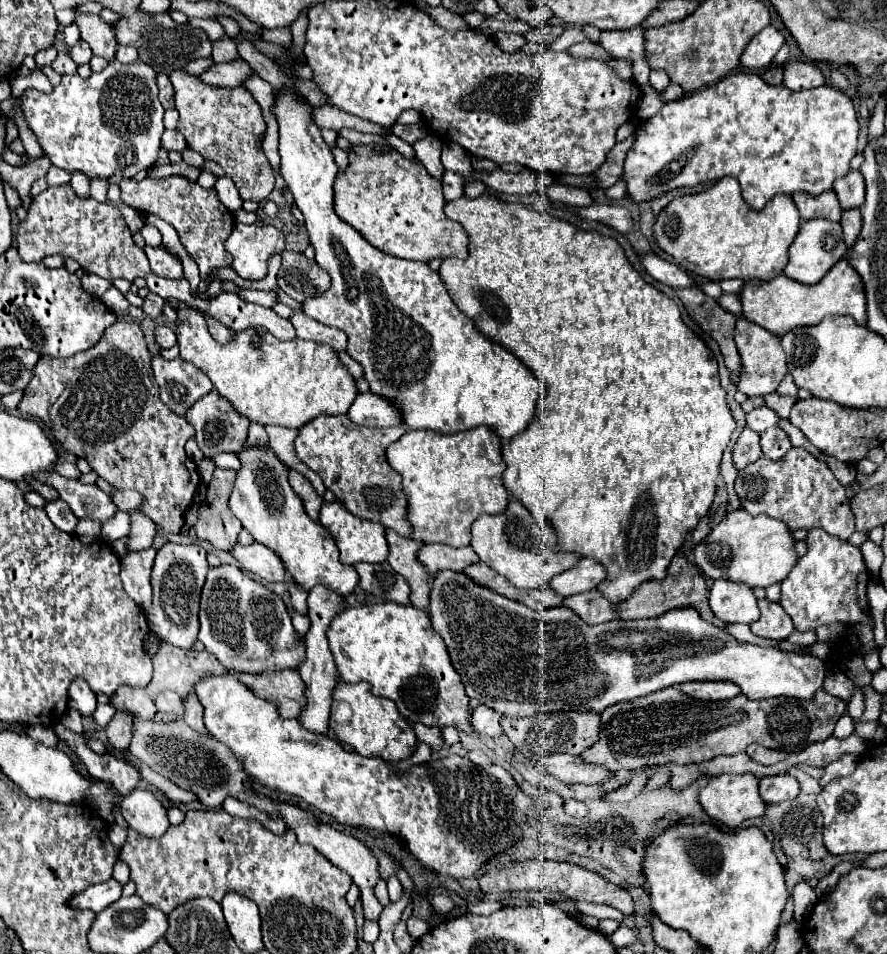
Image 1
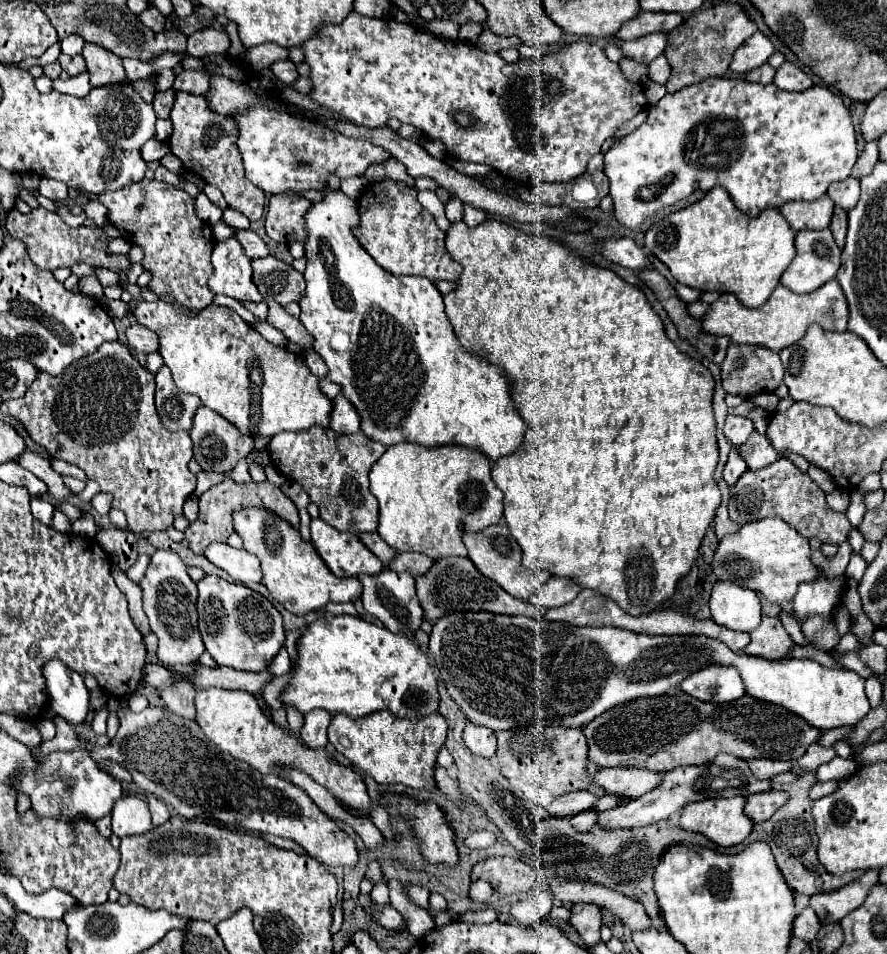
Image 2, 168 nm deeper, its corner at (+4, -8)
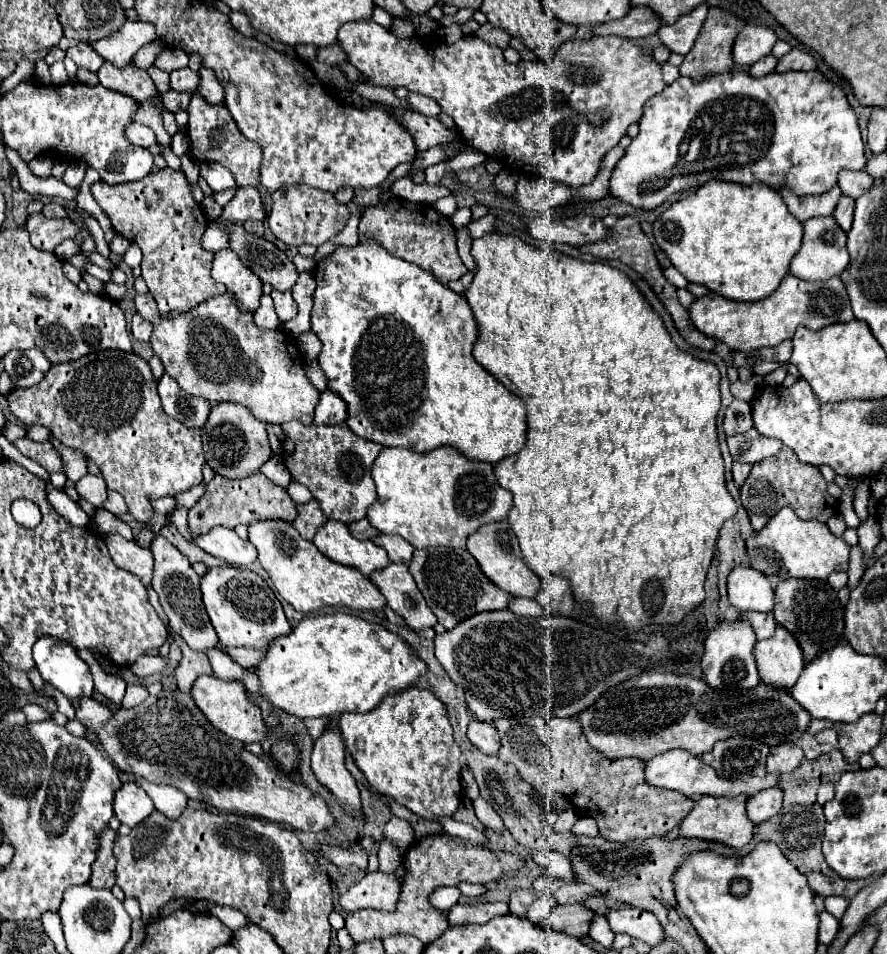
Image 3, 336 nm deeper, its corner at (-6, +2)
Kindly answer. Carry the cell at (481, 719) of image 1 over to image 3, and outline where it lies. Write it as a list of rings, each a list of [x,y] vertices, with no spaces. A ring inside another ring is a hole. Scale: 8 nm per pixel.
[[[470,721],[468,727],[468,739],[486,755],[496,755],[500,749],[500,737],[496,733],[496,727],[486,721]]]

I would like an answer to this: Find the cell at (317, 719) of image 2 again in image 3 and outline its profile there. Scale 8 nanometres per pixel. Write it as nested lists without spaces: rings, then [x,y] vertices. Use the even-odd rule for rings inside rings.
[[[330,719],[324,733],[314,741],[312,771],[322,785],[326,785],[350,815],[358,815],[362,805],[354,777],[344,767],[344,741],[338,721]]]

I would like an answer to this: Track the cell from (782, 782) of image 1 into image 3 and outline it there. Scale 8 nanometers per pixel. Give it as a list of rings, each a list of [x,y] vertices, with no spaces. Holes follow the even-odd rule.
[[[780,787],[758,791],[748,799],[748,817],[754,823],[762,823],[770,819],[772,815],[776,815],[776,811],[780,811],[782,799],[784,799],[784,791],[780,791]]]

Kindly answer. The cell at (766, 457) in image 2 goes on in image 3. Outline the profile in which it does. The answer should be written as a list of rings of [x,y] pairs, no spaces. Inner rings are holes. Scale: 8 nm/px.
[[[750,429],[744,435],[728,437],[728,447],[730,447],[734,461],[754,465],[766,457],[776,455],[782,449],[782,443],[776,439],[760,435],[756,429]]]

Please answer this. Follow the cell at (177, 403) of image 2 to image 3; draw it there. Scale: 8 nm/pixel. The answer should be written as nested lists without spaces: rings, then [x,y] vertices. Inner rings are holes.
[[[164,373],[158,381],[158,395],[166,415],[188,427],[204,427],[210,413],[210,403],[206,399],[188,395],[168,373]]]

